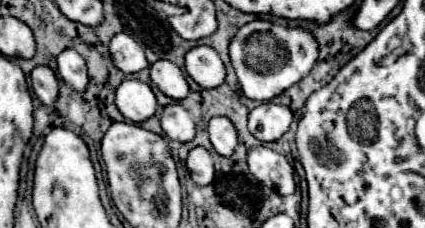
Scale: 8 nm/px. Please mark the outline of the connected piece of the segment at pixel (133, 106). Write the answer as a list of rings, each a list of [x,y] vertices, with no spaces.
[[[124,79],[116,89],[116,107],[126,119],[142,123],[154,115],[158,103],[150,85],[138,79]]]

